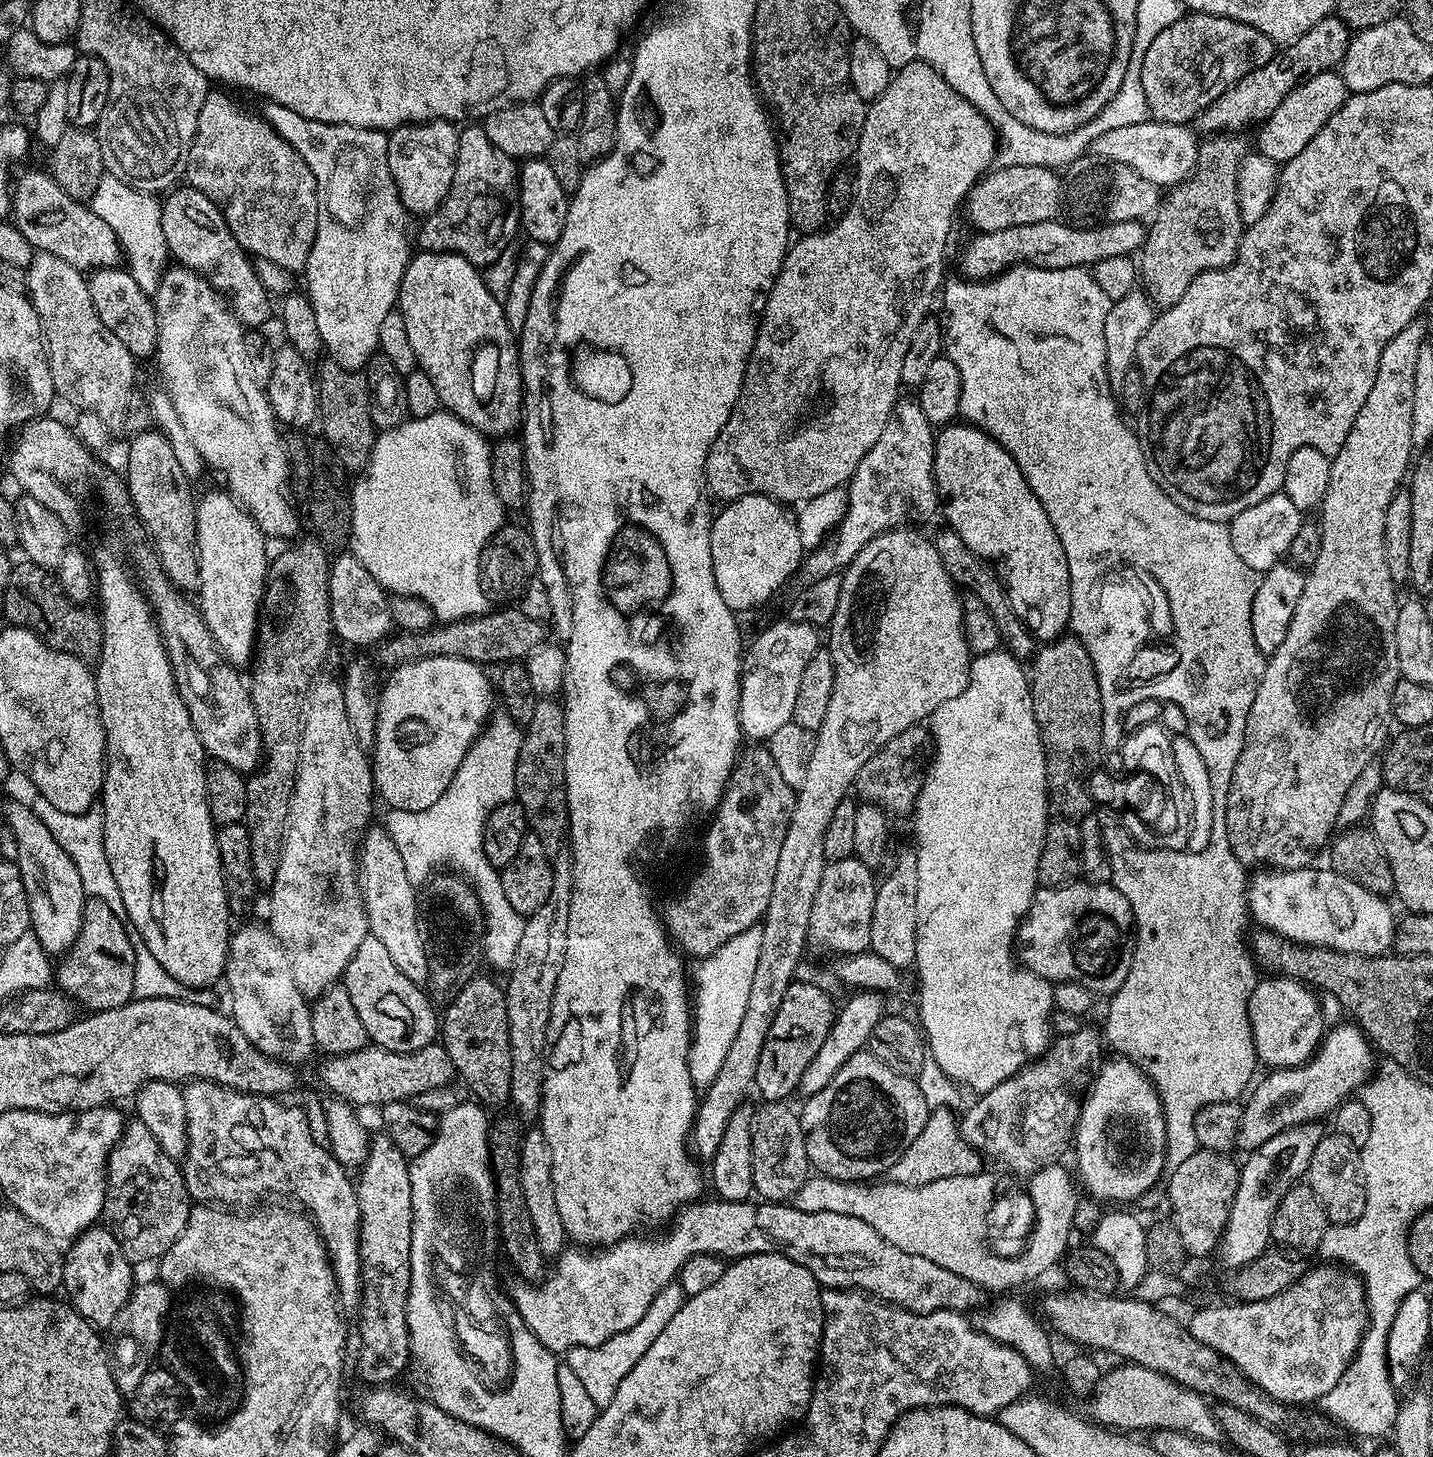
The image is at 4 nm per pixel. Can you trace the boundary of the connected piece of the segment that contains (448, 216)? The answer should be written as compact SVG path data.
M468 126L456 138L456 165L450 190L435 212L423 217L419 247L425 252L453 252L471 264L487 266L496 261L502 250L510 247L511 240L508 239L518 232L519 223L517 161L498 150L498 146L494 146L494 142L490 142L484 133L483 127Z

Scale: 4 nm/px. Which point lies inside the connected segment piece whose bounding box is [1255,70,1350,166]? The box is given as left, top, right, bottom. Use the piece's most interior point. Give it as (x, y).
(1307, 108)

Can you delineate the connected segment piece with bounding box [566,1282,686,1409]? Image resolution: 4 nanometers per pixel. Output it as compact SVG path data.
M670 1283L653 1298L650 1306L646 1306L646 1314L642 1314L642 1318L638 1318L638 1322L634 1322L634 1326L630 1326L630 1330L622 1330L618 1334L614 1334L614 1338L602 1342L596 1348L578 1346L568 1349L566 1363L570 1370L578 1376L583 1389L590 1394L590 1399L596 1404L597 1409L605 1408L610 1402L610 1398L614 1398L614 1390L618 1390L622 1378L626 1378L626 1374L630 1374L630 1370L634 1370L638 1358L642 1358L642 1354L646 1354L646 1350L650 1350L650 1346L654 1346L654 1338L658 1338L658 1334L662 1334L662 1330L666 1330L670 1318L674 1318L674 1314L678 1314L678 1310L682 1310L685 1299L686 1295L679 1283Z

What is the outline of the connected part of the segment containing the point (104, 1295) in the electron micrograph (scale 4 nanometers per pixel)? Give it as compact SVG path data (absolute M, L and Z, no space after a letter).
M106 1226L85 1229L71 1241L72 1249L64 1256L63 1291L68 1291L67 1299L88 1323L100 1330L111 1329L118 1310L127 1302L134 1287L132 1272L134 1265L127 1260Z

